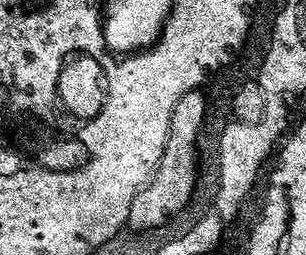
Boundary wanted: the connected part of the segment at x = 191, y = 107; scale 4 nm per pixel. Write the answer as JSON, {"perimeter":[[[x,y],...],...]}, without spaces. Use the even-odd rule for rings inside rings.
{"perimeter":[[[182,96],[181,106],[173,111],[171,129],[165,140],[165,152],[157,165],[155,174],[145,187],[134,194],[131,201],[133,223],[137,227],[145,227],[148,223],[158,223],[169,215],[169,211],[177,211],[181,203],[187,203],[187,196],[193,183],[193,139],[197,139],[197,123],[203,123],[201,115],[201,99]]]}

